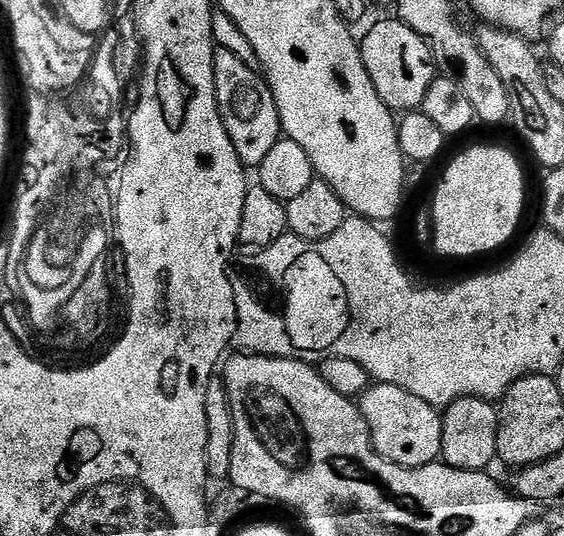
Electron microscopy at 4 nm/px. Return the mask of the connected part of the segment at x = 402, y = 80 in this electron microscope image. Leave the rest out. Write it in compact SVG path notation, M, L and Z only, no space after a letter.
M390 18L381 20L369 28L369 33L360 37L363 66L367 66L367 74L371 74L371 82L383 98L387 107L394 113L406 114L420 109L423 98L427 98L427 90L435 78L435 61L429 44L411 26L402 20Z

